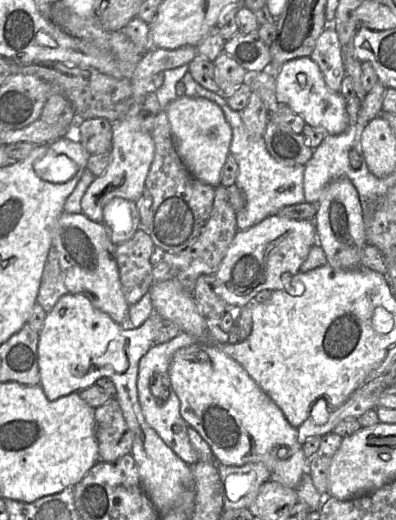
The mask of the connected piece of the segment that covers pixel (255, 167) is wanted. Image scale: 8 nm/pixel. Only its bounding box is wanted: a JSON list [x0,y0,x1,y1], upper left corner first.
[184,71,305,231]

